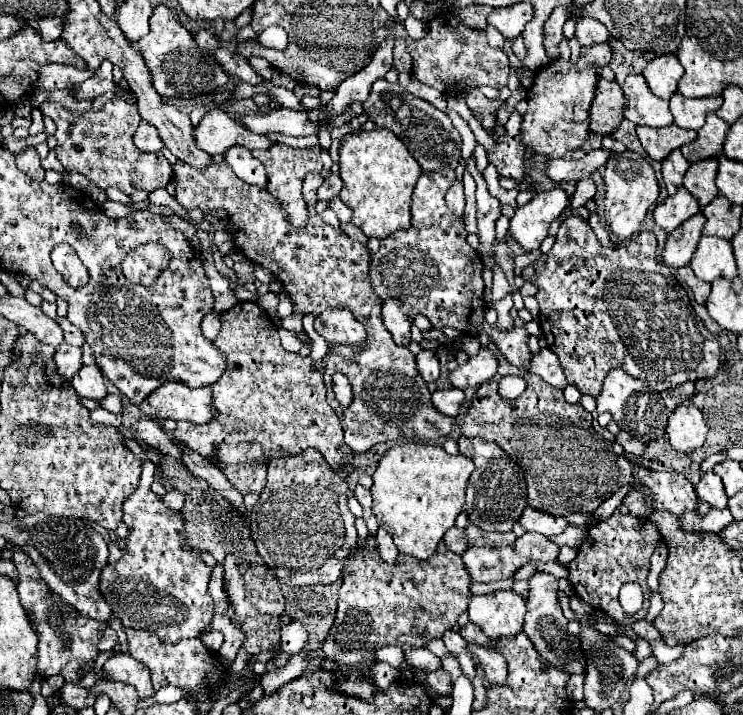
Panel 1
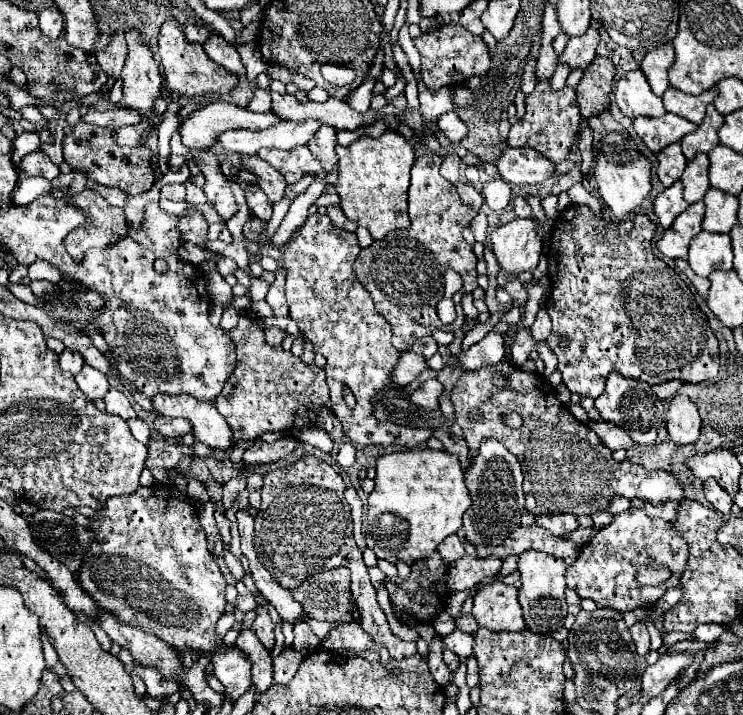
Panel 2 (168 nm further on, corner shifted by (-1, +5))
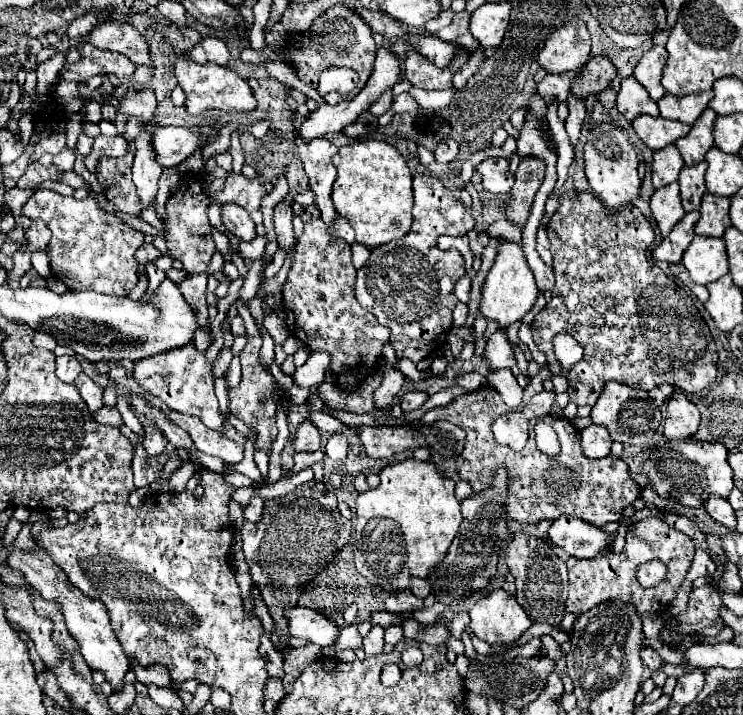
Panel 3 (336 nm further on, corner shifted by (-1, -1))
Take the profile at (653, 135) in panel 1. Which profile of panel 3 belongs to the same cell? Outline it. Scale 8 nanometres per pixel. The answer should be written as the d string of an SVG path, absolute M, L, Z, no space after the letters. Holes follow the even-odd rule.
M639 115L633 119L633 129L639 135L639 139L653 151L659 151L679 137L685 137L689 133L689 125L681 121L671 121L663 117L649 117L649 115Z

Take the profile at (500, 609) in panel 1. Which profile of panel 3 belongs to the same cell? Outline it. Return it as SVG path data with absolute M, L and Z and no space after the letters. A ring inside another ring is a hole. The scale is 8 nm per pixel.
M493 589L481 597L469 615L473 635L493 647L517 641L533 625L515 597L503 589Z

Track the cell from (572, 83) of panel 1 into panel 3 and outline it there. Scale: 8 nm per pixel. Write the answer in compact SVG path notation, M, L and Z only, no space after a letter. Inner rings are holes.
M535 157L521 159L515 183L511 187L511 201L507 205L507 219L521 231L527 223L533 197L539 185L543 183L543 177L545 177L545 163L541 159L535 159Z

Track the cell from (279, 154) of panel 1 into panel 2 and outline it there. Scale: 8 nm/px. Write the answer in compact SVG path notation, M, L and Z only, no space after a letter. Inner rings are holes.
M299 145L291 151L263 149L257 155L265 159L271 167L279 169L287 183L297 183L303 175L321 171L321 161L309 151L309 145Z

